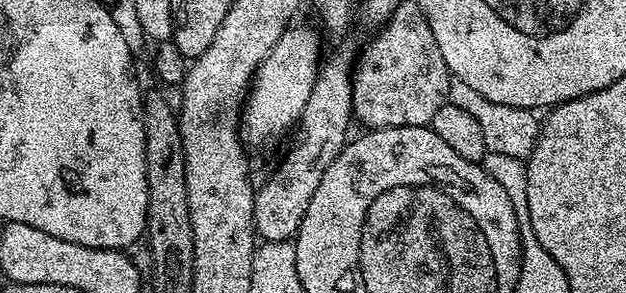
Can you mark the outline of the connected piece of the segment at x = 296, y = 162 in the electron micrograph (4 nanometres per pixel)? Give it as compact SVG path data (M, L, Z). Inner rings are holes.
M336 53L329 61L327 58L321 64L310 91L310 99L306 99L306 107L295 130L296 142L293 143L292 150L281 159L272 178L256 189L254 223L256 236L261 242L292 241L295 238L306 215L306 207L310 207L310 199L314 199L314 191L318 188L318 183L322 183L322 175L326 175L326 167L334 163L349 140L348 124L353 124L354 121L353 72L354 57L348 53Z

